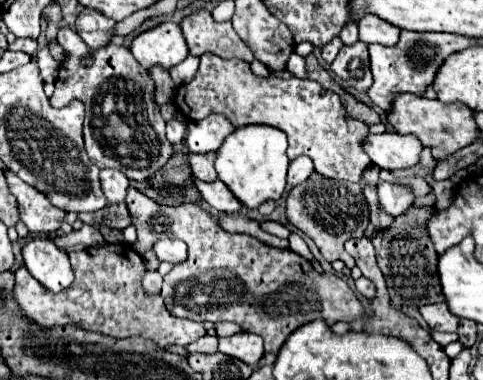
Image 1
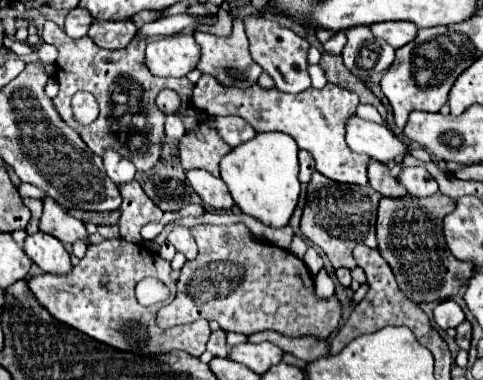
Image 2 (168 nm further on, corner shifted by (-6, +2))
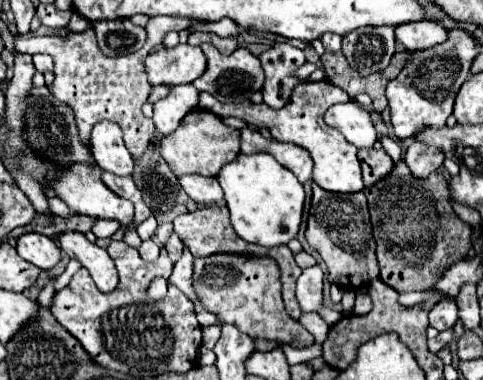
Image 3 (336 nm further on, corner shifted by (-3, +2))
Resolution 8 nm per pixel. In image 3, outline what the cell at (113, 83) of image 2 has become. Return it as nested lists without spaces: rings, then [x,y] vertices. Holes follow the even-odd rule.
[[[155,15],[149,19],[145,31],[147,41],[145,45],[129,55],[123,57],[105,57],[95,41],[95,31],[87,29],[83,33],[69,33],[67,37],[61,35],[39,35],[39,37],[17,37],[15,49],[19,53],[49,53],[55,63],[55,81],[49,85],[49,91],[55,99],[69,105],[75,113],[75,123],[79,129],[79,137],[89,147],[91,129],[101,119],[115,121],[125,137],[125,147],[137,159],[141,157],[151,145],[155,135],[155,125],[149,117],[143,115],[141,107],[147,101],[153,85],[147,81],[147,73],[143,69],[143,61],[151,49],[163,43],[169,31],[181,31],[193,23],[207,23],[193,17],[171,17],[171,15]]]

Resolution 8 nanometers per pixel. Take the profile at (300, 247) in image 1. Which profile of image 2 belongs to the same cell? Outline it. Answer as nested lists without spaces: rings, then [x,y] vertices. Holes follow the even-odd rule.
[[[314,247],[308,249],[308,253],[306,253],[306,257],[304,257],[304,265],[310,269],[312,279],[314,279],[314,277],[320,273],[320,269],[324,267],[324,265],[322,265],[322,257],[318,255],[318,251],[316,251]]]

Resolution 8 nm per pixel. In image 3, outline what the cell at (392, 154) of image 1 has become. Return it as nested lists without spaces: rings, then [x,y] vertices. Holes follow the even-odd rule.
[[[355,101],[339,103],[327,109],[325,123],[343,133],[343,137],[357,149],[371,149],[377,141],[377,129],[371,115]]]

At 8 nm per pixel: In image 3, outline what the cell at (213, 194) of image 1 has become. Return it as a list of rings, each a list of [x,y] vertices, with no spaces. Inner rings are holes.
[[[183,175],[181,187],[185,193],[201,205],[219,205],[223,201],[223,189],[217,177],[203,177],[203,175]]]

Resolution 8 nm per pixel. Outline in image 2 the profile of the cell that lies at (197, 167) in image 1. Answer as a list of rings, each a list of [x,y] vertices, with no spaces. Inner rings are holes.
[[[198,121],[182,139],[180,139],[180,163],[184,171],[206,169],[212,175],[220,175],[220,159],[230,153],[230,145],[218,137],[218,131],[202,121]]]

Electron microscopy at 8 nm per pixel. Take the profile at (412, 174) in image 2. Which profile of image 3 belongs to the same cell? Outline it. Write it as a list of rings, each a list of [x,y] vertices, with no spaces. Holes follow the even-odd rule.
[[[413,143],[405,153],[405,163],[417,179],[427,179],[437,167],[443,165],[443,153],[437,147],[429,147],[423,143]]]

